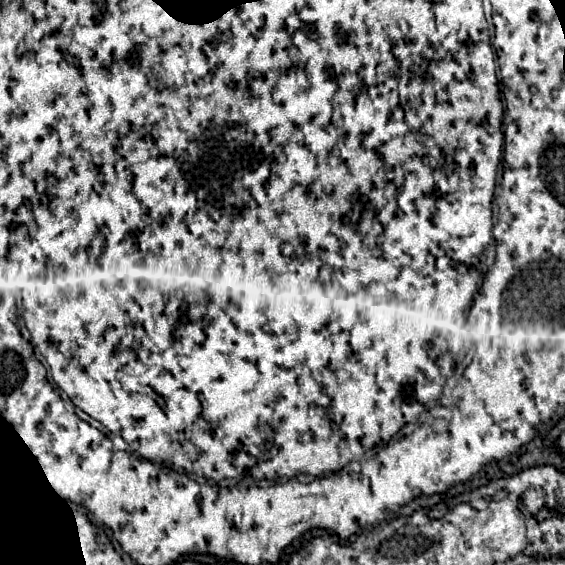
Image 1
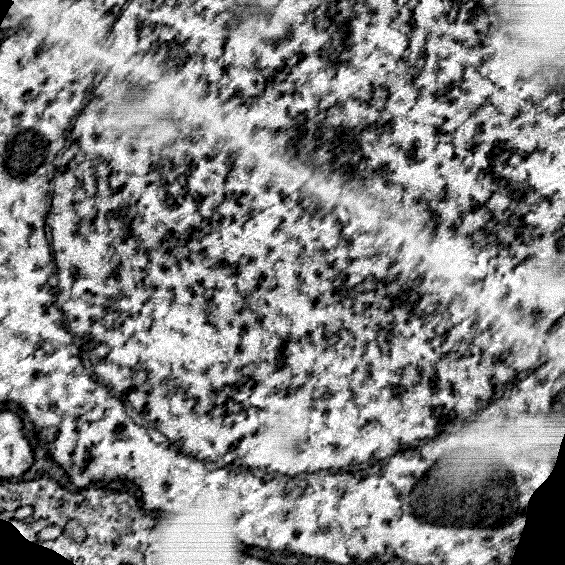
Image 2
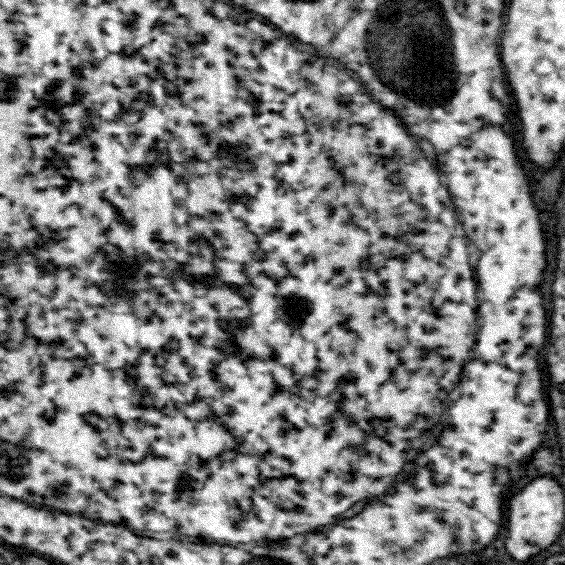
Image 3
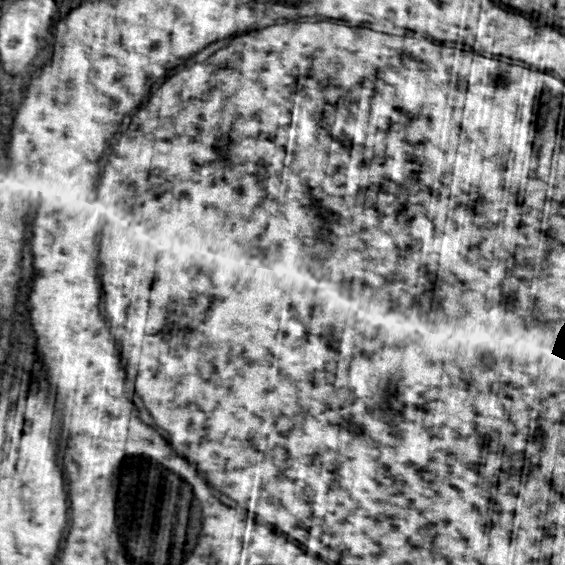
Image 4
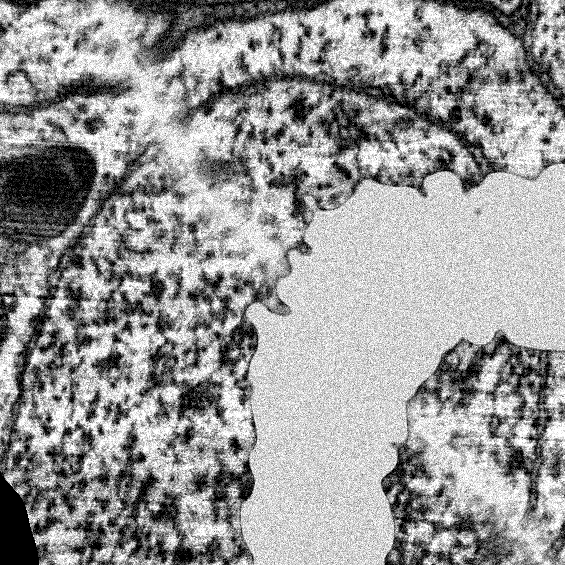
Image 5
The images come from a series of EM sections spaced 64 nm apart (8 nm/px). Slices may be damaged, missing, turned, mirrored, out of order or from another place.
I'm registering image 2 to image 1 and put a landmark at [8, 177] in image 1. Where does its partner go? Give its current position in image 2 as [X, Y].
[161, 17]

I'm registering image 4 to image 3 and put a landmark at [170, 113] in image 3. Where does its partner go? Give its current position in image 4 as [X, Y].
[400, 458]

